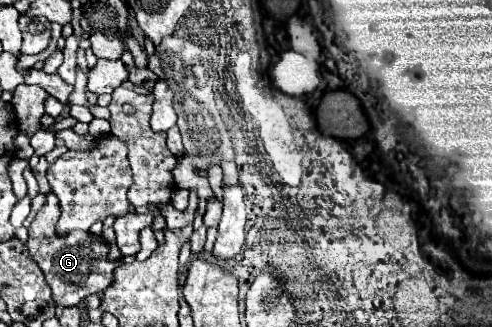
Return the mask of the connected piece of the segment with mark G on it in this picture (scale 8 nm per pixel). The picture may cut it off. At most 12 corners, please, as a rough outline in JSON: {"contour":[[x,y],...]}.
{"contour":[[49,191],[27,249],[59,307],[103,293],[123,261],[91,231],[55,229]]}

